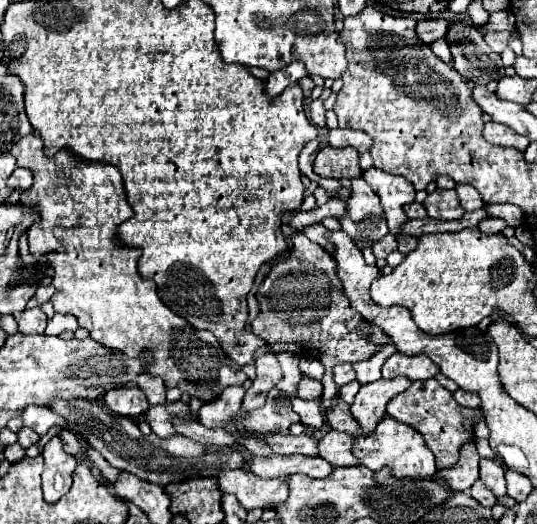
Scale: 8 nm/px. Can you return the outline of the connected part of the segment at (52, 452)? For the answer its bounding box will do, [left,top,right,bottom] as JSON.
[42,435,76,503]

